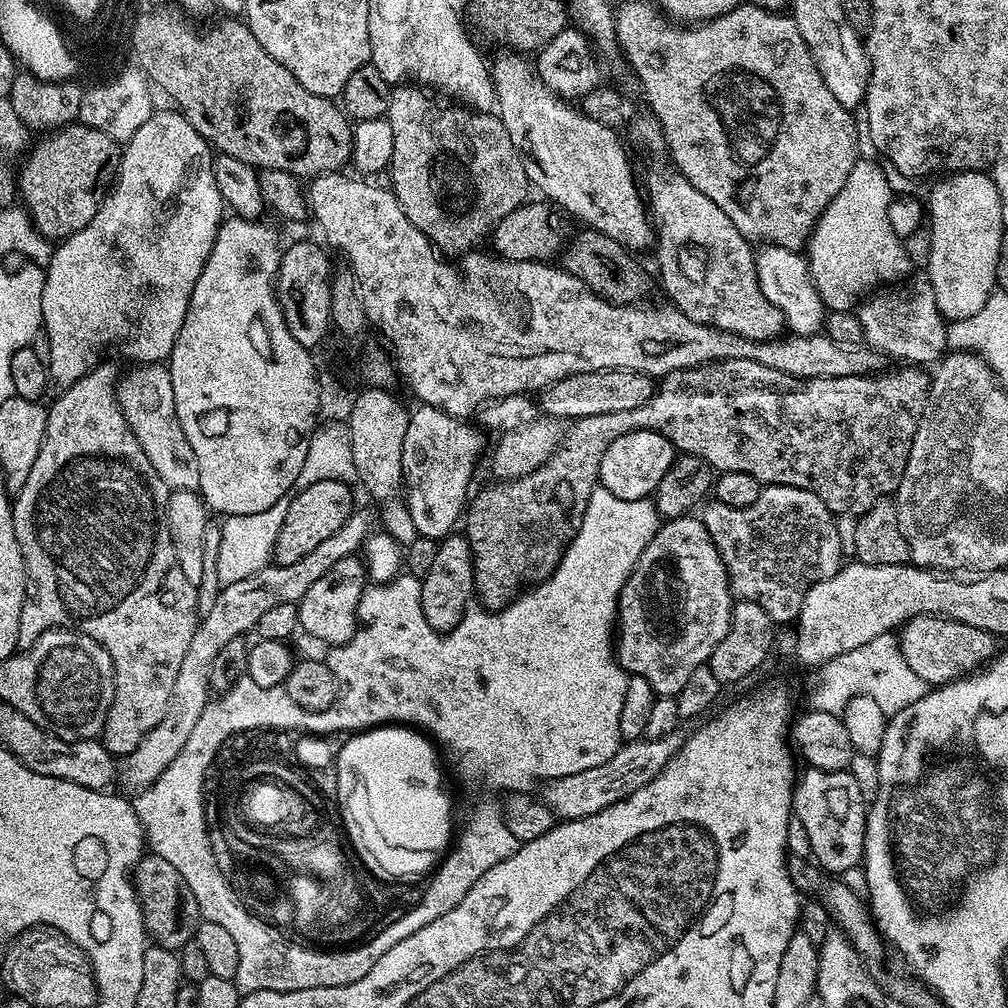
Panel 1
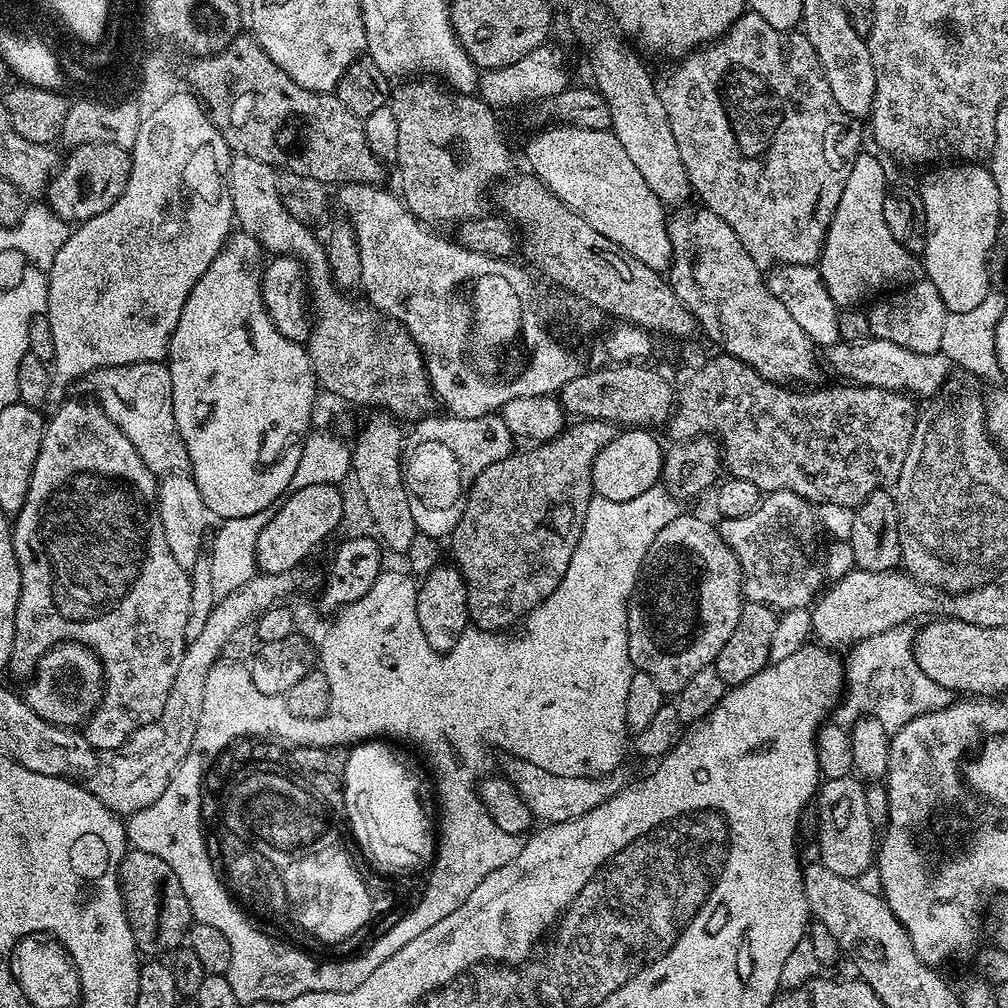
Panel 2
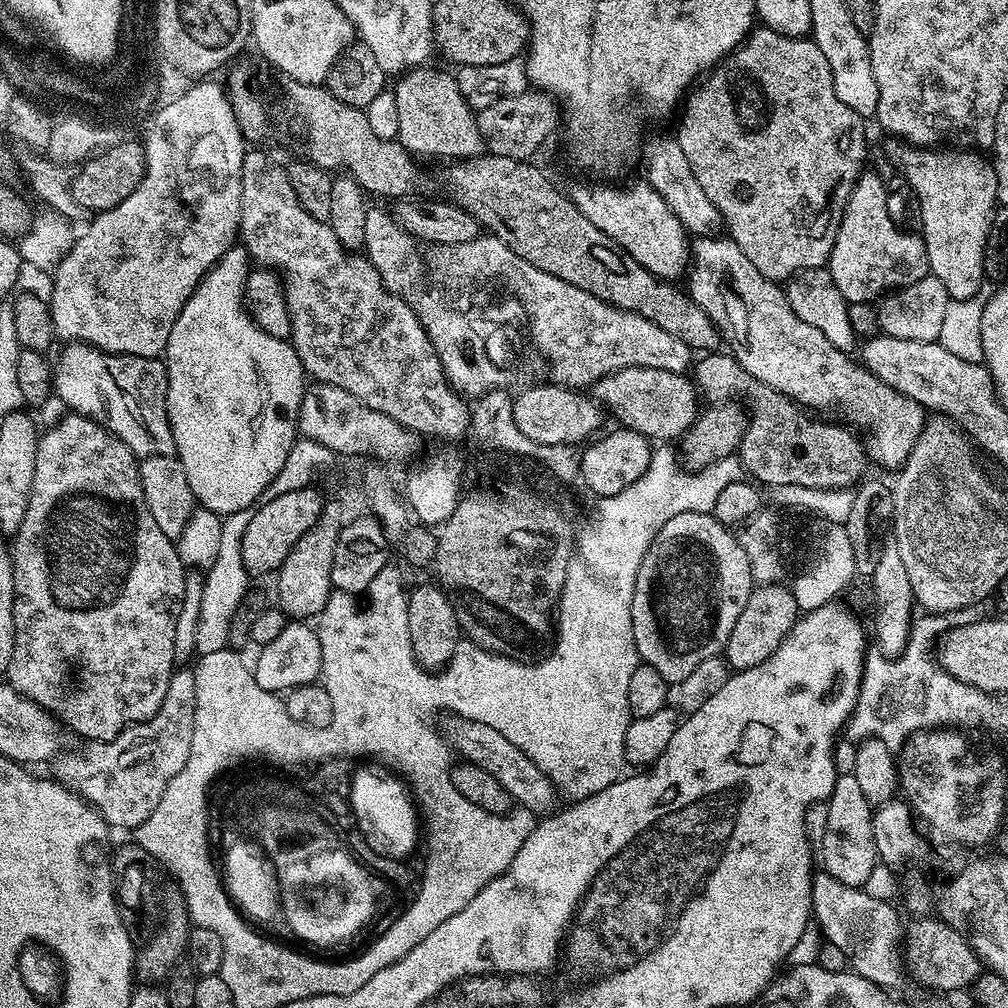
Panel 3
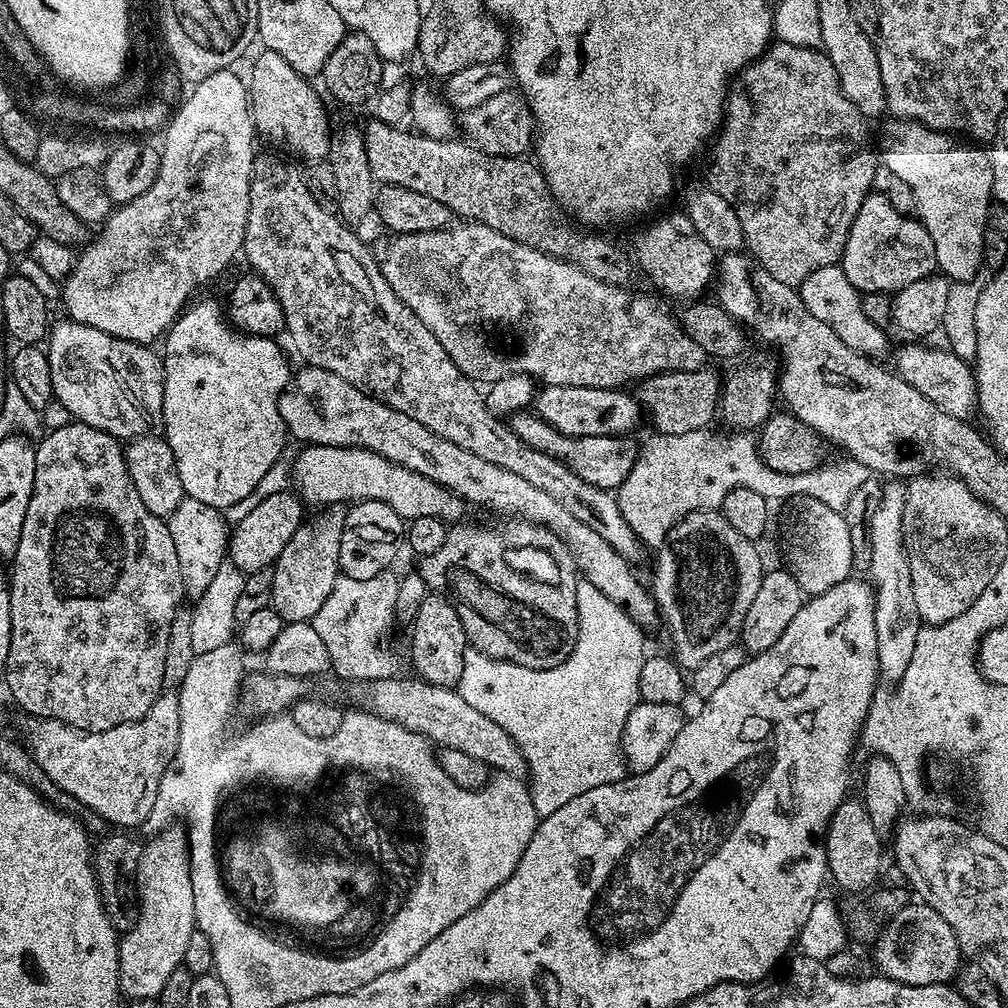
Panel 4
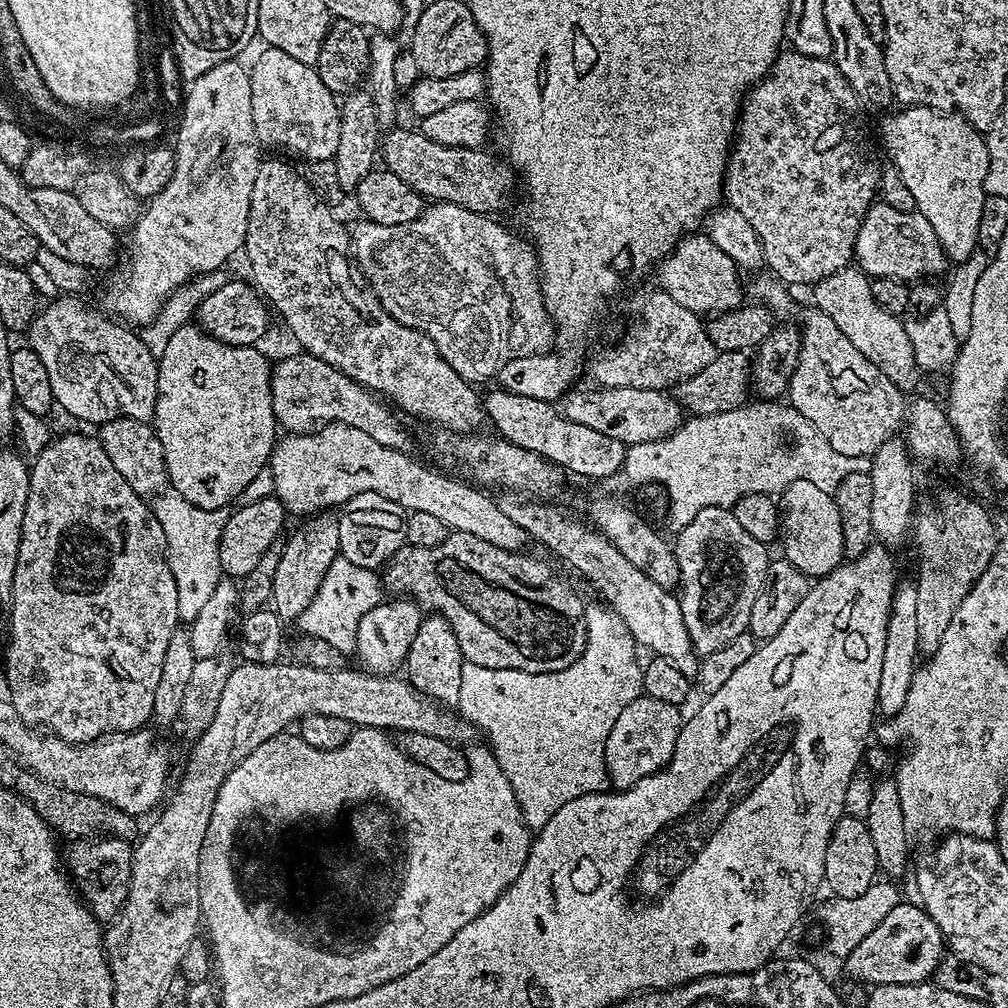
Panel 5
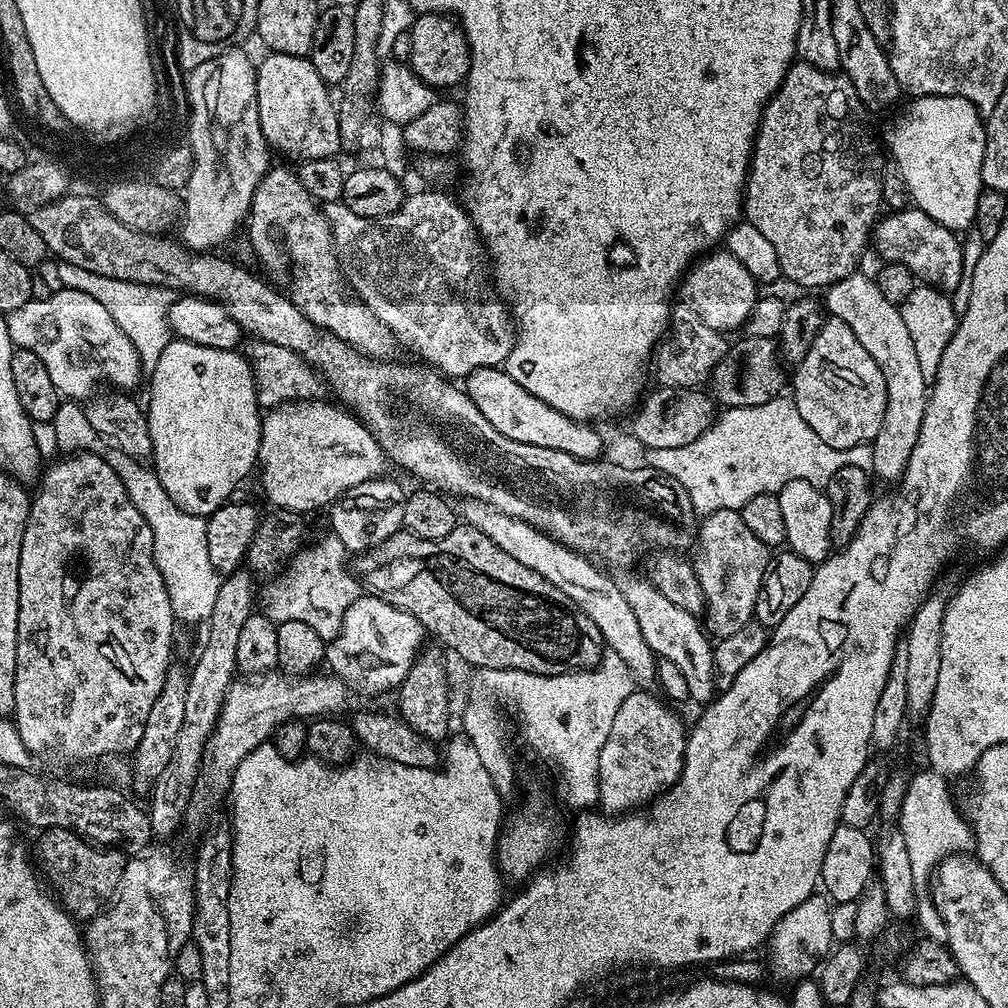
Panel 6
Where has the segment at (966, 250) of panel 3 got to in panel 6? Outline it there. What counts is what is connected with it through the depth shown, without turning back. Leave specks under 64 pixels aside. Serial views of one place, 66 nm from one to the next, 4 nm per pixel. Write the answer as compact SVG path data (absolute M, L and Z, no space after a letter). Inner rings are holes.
M918 96L911 101L912 105L905 110L901 116L896 116L892 120L892 125L885 130L884 136L882 132L882 140L886 145L887 155L893 162L898 164L899 170L902 172L902 178L905 179L911 196L911 203L917 208L921 208L926 214L930 214L930 218L934 218L934 222L938 222L942 226L946 226L951 232L963 234L969 228L975 225L974 210L978 210L978 198L984 188L982 182L982 158L986 154L986 120L980 115L980 112L970 102L966 102L966 98L958 98L957 96Z

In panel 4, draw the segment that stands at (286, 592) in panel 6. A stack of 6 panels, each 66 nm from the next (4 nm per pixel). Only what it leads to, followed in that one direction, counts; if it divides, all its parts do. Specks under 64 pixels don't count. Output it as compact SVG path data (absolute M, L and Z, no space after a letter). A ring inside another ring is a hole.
M385 570L365 580L340 574L325 604L311 619L314 630L322 636L329 650L331 671L337 672L344 680L387 680L395 673L392 671L396 668L396 660L391 650L380 644L392 624L392 616L394 620L397 615L398 601L402 596L400 584L392 574Z

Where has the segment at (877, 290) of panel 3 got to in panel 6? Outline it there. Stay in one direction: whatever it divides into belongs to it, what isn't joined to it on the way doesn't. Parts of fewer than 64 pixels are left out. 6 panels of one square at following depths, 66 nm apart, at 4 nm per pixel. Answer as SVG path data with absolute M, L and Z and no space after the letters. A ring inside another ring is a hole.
M915 206L889 211L879 217L874 229L874 252L875 248L881 261L906 266L916 275L917 281L938 288L941 292L955 292L966 276L961 237L946 226L934 222L930 214Z

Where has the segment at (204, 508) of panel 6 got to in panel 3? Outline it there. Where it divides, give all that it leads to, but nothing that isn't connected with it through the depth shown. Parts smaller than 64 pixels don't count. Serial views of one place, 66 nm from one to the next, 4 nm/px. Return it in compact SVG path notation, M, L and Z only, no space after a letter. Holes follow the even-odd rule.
M243 246L228 248L226 254L222 254L220 261L204 276L204 281L192 291L192 297L186 302L186 306L182 306L182 314L178 314L178 318L170 330L168 344L162 353L163 359L168 365L166 410L174 434L174 446L176 447L174 455L177 460L182 462L182 470L186 470L186 482L190 482L190 490L194 494L197 505L210 509L211 512L215 512L221 518L234 511L253 507L265 495L270 482L274 481L275 476L283 470L287 455L290 454L291 447L298 439L297 416L306 387L304 367L291 343L288 340L279 340L270 334L266 334L266 330L262 330L250 318L250 314L244 306L244 287L248 281L249 271L250 257L247 250Z

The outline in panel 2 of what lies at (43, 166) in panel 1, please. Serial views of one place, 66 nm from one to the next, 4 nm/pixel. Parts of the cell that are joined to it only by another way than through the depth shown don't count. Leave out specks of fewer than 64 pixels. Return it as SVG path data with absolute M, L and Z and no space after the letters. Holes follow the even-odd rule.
M83 144L63 157L55 176L48 184L46 203L63 220L83 222L110 210L126 190L132 158L129 149L113 144ZM76 220L76 221L75 221Z

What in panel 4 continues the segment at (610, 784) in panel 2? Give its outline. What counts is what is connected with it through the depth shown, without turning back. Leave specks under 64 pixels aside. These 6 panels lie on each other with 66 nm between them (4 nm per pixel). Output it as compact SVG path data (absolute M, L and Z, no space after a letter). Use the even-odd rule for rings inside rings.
M419 678L412 680L369 680L361 683L356 692L356 700L361 709L372 712L378 718L392 720L411 732L417 732L425 740L440 748L462 750L462 754L470 754L478 762L487 765L497 773L523 777L526 765L523 755L506 730L492 722L486 714L480 714L460 696L456 688L443 688L427 684Z

